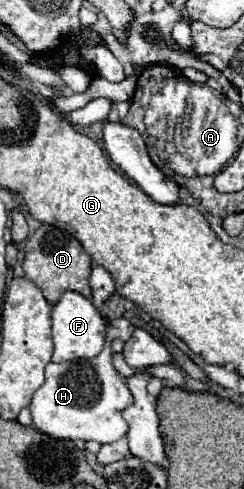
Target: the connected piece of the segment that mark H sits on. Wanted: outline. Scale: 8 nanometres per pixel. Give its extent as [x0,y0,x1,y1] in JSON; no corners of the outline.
[31,343,133,443]

